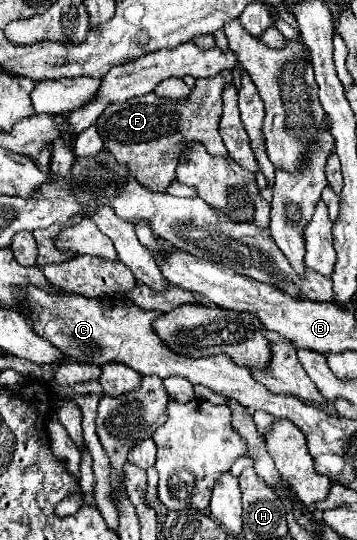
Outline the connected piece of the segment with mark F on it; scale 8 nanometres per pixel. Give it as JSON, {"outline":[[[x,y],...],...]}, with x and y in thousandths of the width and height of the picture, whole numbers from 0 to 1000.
{"outline":[[[647,130],[613,133],[613,141],[557,144],[518,189],[440,181],[423,170],[345,193],[322,193],[322,207],[311,207],[311,215],[277,215],[277,252],[333,304],[378,319],[378,333],[389,333],[389,341],[412,344],[417,356],[468,359],[468,348],[490,333],[496,293],[529,259],[569,259],[580,281],[597,289],[636,289],[636,274],[613,252],[613,215],[625,200],[619,178],[641,156],[653,156]]]}

